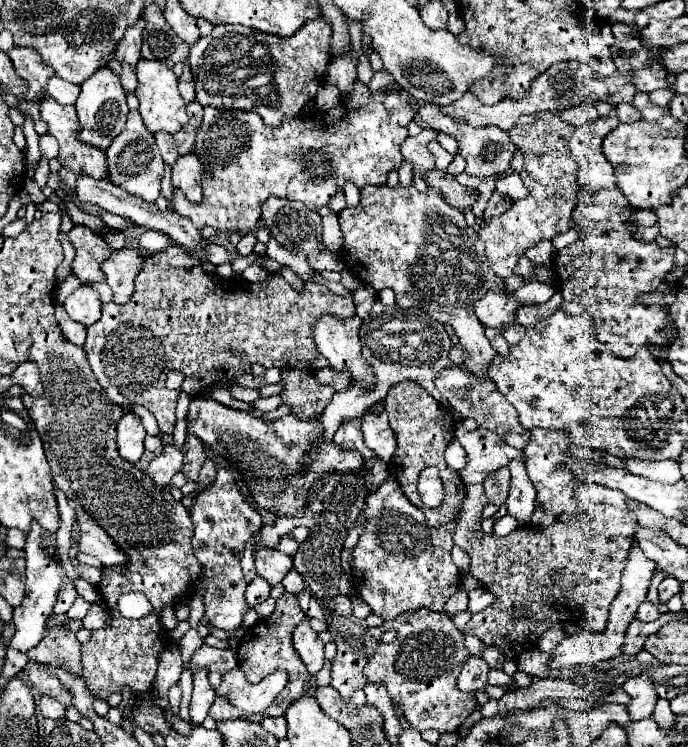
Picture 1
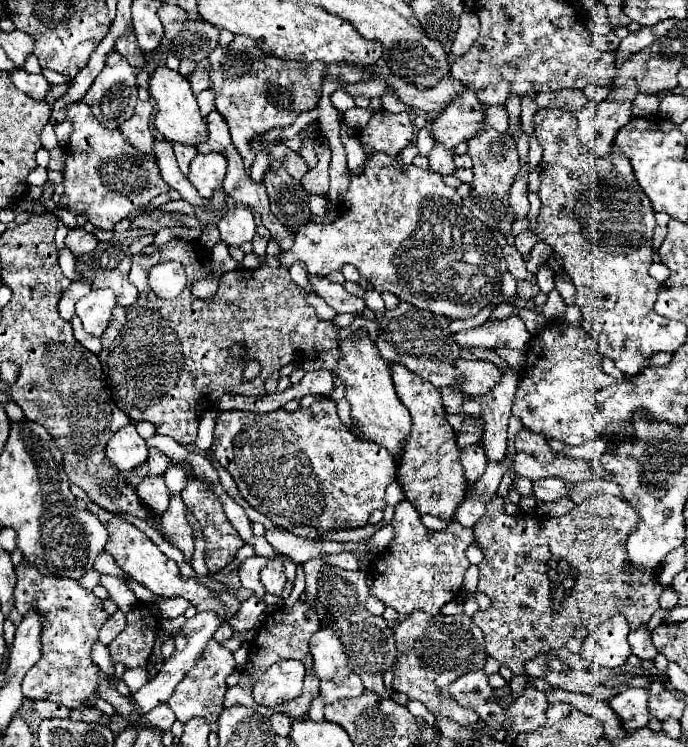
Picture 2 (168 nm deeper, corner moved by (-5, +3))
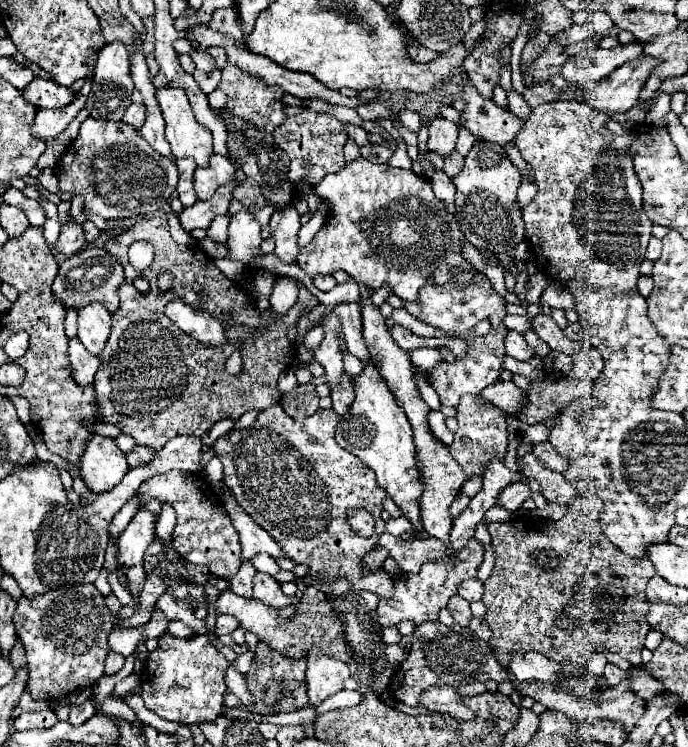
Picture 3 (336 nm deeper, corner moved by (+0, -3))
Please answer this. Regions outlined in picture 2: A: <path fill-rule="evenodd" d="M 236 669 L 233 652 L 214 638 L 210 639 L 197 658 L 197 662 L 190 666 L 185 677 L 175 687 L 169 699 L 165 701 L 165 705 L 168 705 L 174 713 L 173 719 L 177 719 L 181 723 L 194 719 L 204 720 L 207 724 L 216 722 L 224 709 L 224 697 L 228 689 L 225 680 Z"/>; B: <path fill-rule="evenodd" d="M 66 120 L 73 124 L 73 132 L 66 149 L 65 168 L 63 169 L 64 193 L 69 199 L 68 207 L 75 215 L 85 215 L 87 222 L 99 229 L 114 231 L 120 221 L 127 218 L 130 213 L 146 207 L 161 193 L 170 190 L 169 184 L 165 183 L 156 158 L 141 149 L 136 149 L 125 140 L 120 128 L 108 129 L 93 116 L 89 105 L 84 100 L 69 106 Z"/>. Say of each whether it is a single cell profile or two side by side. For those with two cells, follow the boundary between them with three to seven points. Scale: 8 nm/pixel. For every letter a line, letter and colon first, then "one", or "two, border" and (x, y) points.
A: one
B: one

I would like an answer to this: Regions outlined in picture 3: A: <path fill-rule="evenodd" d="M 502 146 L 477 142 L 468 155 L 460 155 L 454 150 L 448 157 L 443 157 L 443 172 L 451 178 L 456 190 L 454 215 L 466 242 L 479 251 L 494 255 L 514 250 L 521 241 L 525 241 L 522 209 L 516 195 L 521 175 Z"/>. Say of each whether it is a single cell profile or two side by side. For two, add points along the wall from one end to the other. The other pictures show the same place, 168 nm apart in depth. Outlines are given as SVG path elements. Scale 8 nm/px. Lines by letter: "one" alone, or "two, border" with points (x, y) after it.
A: two, border (465, 156), (459, 173), (451, 178)

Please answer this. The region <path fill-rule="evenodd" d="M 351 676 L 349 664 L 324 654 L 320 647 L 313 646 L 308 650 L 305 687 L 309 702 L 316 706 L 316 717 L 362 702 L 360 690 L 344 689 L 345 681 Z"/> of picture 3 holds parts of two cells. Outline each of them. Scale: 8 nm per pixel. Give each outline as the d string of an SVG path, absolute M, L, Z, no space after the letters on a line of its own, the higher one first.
M313 646L311 650L308 650L305 687L311 705L319 706L330 696L344 690L344 683L351 676L351 666L349 664L324 654L320 647Z
M342 690L324 700L319 706L316 706L316 717L327 713L328 711L335 711L336 709L348 709L358 703L362 702L363 694L360 690Z

